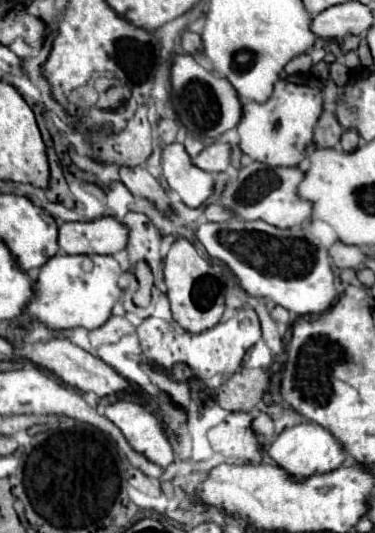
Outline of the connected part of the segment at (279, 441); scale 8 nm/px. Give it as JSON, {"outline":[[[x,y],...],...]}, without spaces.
{"outline":[[[304,421],[292,429],[282,431],[276,437],[276,441],[272,441],[268,455],[274,459],[274,463],[278,467],[284,467],[284,471],[288,471],[288,475],[292,475],[292,479],[306,479],[308,475],[320,475],[320,473],[334,471],[346,459],[346,453],[338,445],[338,441],[324,427],[310,423],[310,421]]]}

